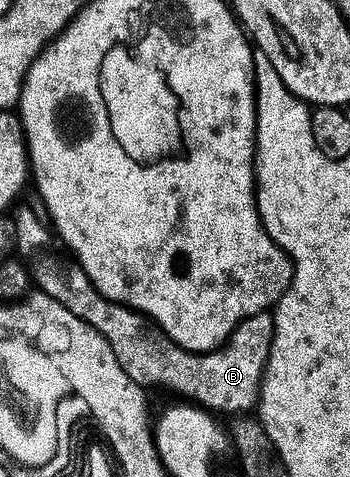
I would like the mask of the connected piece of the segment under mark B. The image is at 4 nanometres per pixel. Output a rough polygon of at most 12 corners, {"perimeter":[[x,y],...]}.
{"perimeter":[[36,259],[38,291],[93,326],[121,370],[212,414],[251,414],[275,318],[186,352],[103,297],[78,263]]}

